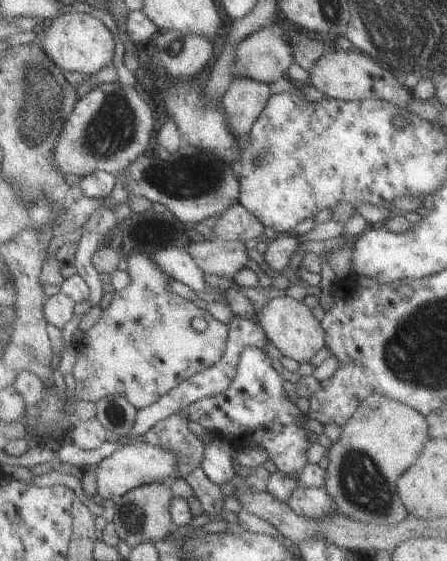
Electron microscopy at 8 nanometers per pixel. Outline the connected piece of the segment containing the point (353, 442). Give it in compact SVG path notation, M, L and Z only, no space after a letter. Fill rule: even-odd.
M378 393L363 398L351 417L341 426L338 438L326 452L328 462L322 488L331 497L338 514L363 523L384 526L395 525L404 520L407 512L396 494L395 480L412 466L427 439L427 424L423 414Z

